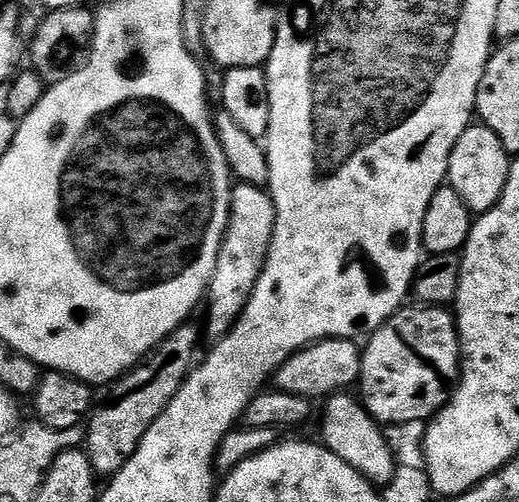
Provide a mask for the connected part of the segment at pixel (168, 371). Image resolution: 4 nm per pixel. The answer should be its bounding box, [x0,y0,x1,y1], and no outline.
[86,325,200,475]

